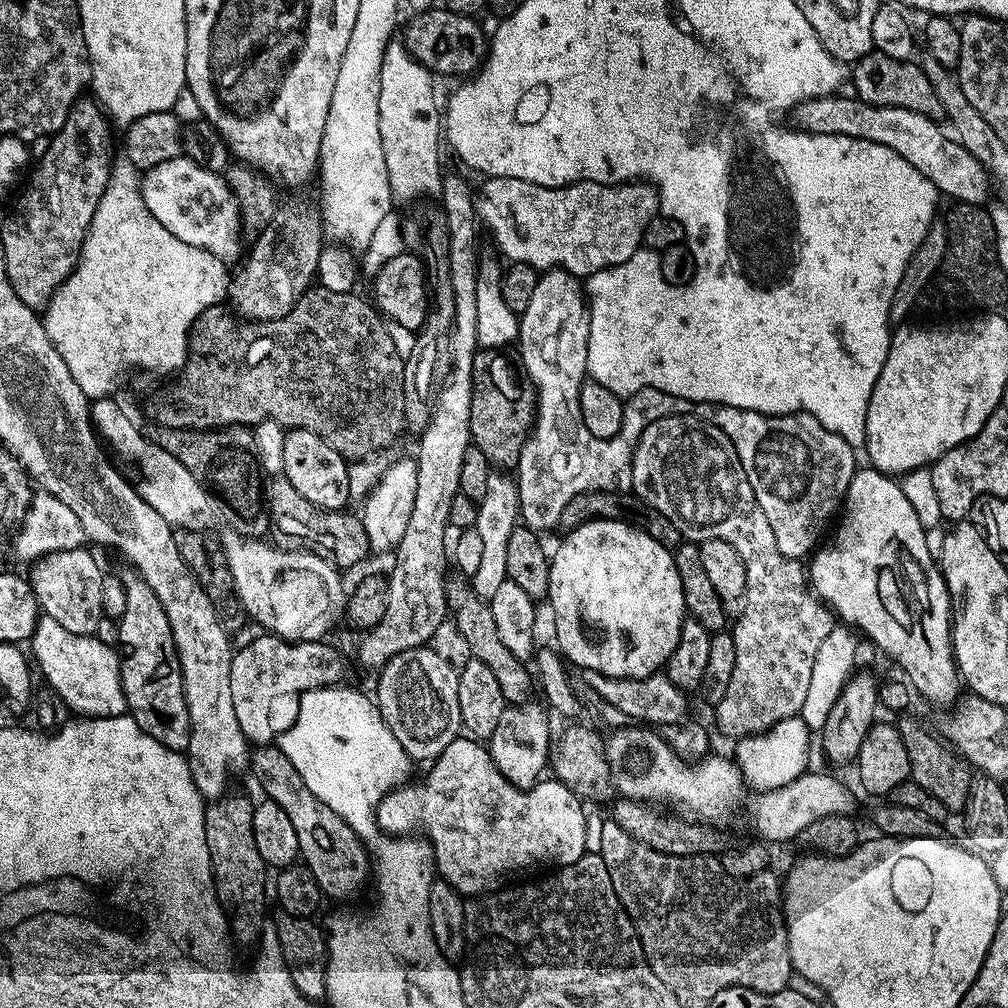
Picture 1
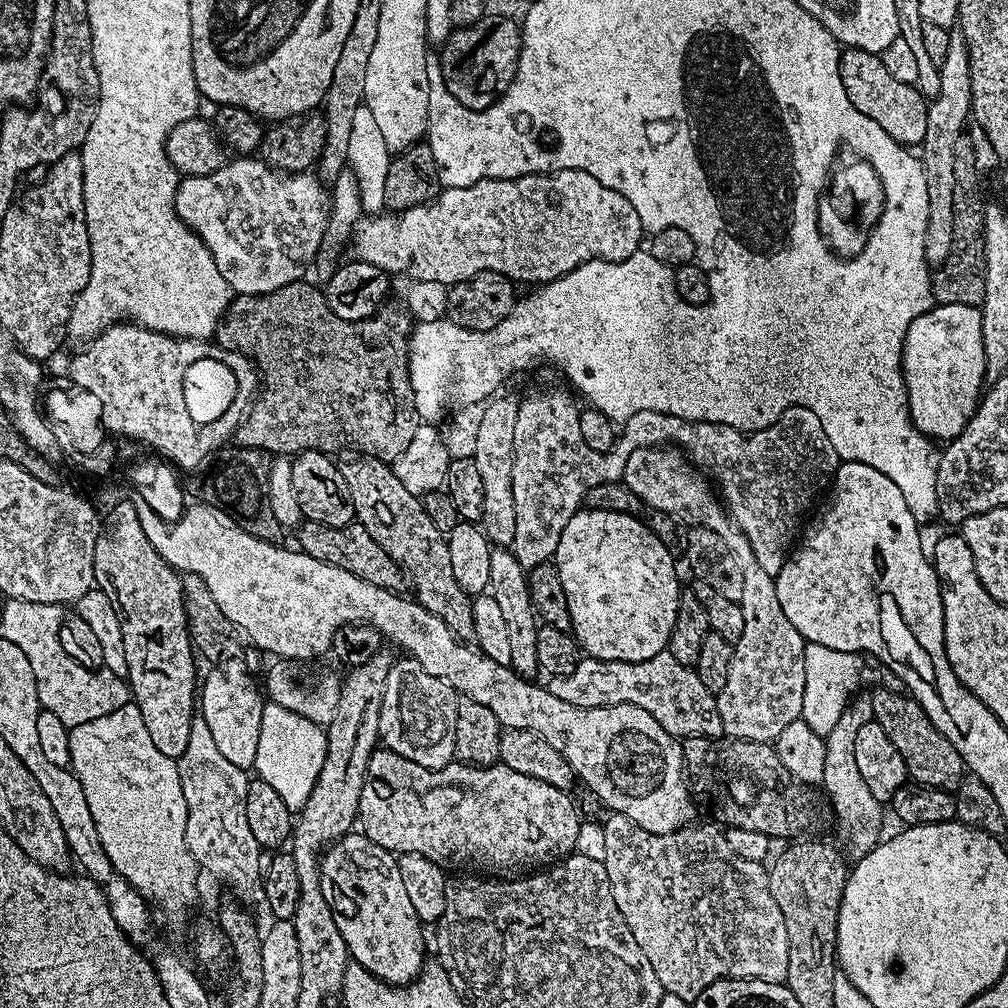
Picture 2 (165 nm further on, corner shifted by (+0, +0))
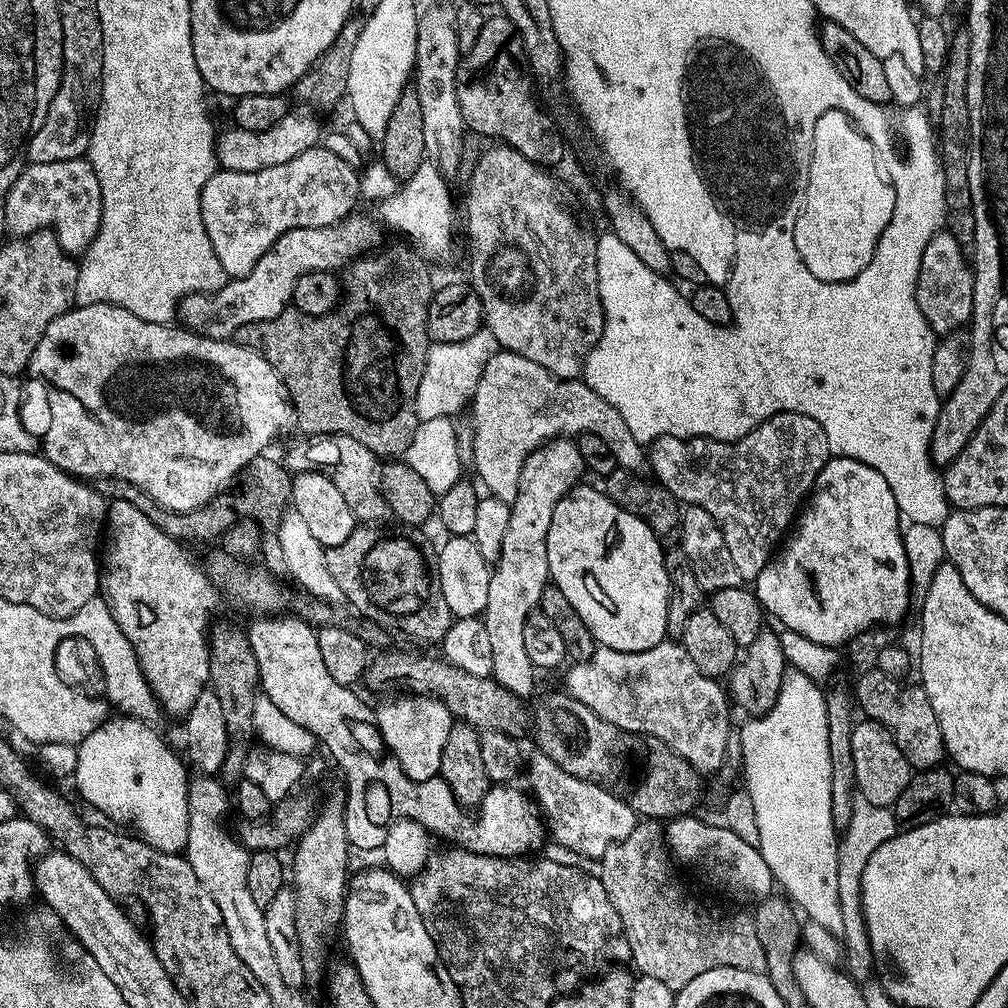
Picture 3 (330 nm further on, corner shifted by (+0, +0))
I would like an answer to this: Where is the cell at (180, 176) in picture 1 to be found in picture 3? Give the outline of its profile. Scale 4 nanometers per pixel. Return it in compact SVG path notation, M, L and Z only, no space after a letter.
M324 147L306 150L306 154L298 154L298 158L290 158L290 162L282 162L282 166L270 166L267 170L218 170L210 182L206 182L200 199L202 222L206 226L210 246L214 246L214 254L218 254L218 262L222 262L222 270L230 278L250 274L262 254L270 251L282 234L295 228L325 228L328 224L336 224L344 217L353 215L355 208L352 207L356 200L361 199L361 173L352 169L350 161L343 160L338 153Z

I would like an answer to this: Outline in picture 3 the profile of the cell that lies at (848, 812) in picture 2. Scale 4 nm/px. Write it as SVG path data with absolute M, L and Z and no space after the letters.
M859 798L854 802L850 822L842 830L839 837L838 850L838 898L843 919L844 932L842 952L844 955L844 970L853 981L859 984L869 983L872 972L875 973L873 948L869 944L869 932L866 930L864 907L862 906L862 873L866 870L866 862L874 855L874 850L882 846L882 842L890 842L898 831L896 813L892 808L874 806Z

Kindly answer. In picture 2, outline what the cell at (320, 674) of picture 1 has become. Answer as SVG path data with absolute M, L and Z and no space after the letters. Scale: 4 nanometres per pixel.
M235 660L208 670L210 672L205 680L203 677L198 692L198 714L206 722L218 751L225 755L226 760L248 770L256 762L262 710L266 700L239 664Z

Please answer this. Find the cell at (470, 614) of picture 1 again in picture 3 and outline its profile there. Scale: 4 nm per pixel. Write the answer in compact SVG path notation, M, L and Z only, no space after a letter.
M322 434L321 436L305 435L304 440L296 440L282 456L282 463L289 473L325 472L338 486L346 506L356 515L357 521L368 526L376 526L389 519L388 503L380 492L381 461L362 442L346 434Z

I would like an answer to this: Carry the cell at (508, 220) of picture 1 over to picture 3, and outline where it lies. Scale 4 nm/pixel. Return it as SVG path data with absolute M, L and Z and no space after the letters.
M353 214L344 217L336 224L328 224L325 228L295 228L282 234L274 242L272 249L266 254L262 254L262 258L258 260L254 270L250 270L250 274L229 279L228 283L223 284L216 292L191 292L185 300L180 302L179 323L189 332L196 332L200 336L209 336L211 340L227 340L235 337L236 331L250 322L278 318L278 314L285 312L291 305L294 286L298 286L298 278L302 278L302 274L340 270L344 263L347 265L349 262L355 262L381 247L381 225L372 216L371 218Z

